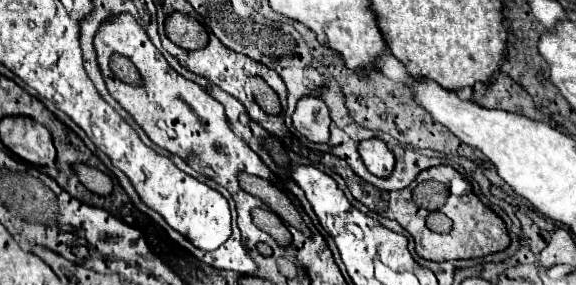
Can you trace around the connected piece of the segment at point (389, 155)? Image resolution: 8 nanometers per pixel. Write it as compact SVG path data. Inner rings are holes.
M373 138L373 140L363 140L359 142L359 154L363 158L365 168L375 174L377 178L385 178L391 174L393 166L395 166L395 156L393 152L387 148L385 142Z

